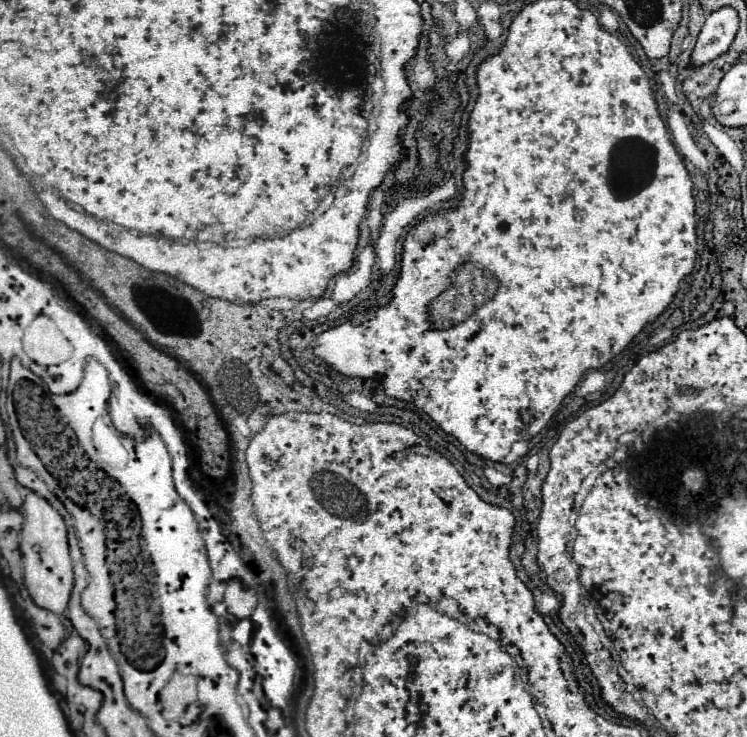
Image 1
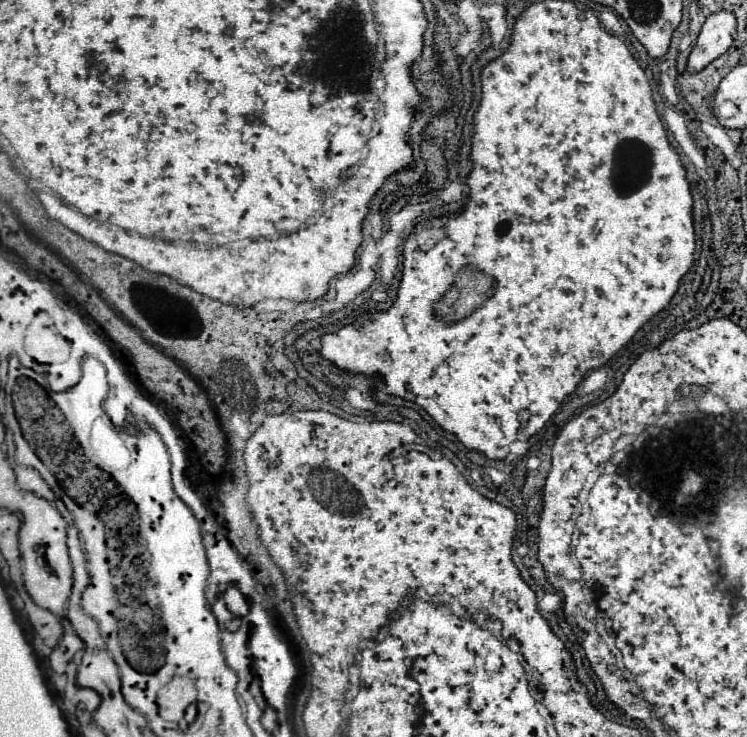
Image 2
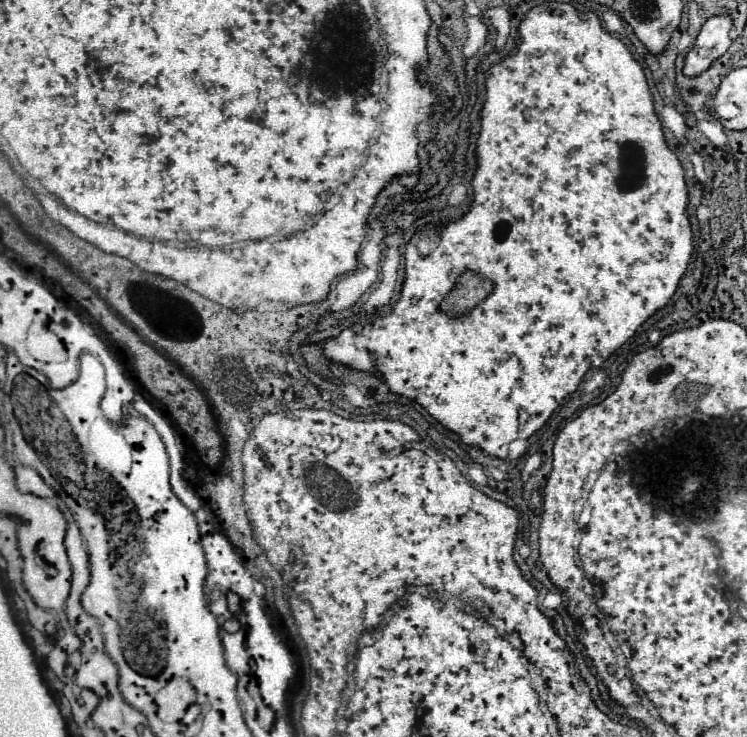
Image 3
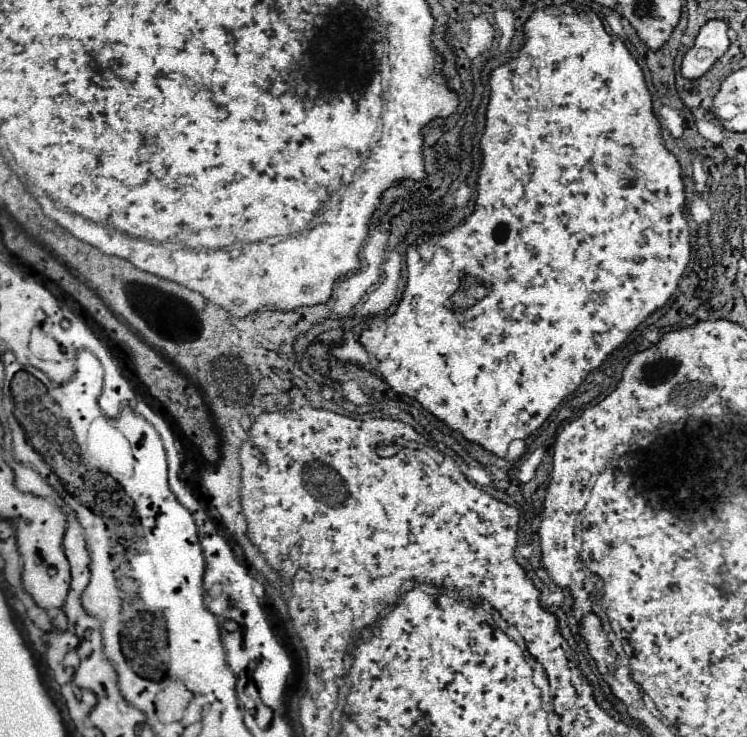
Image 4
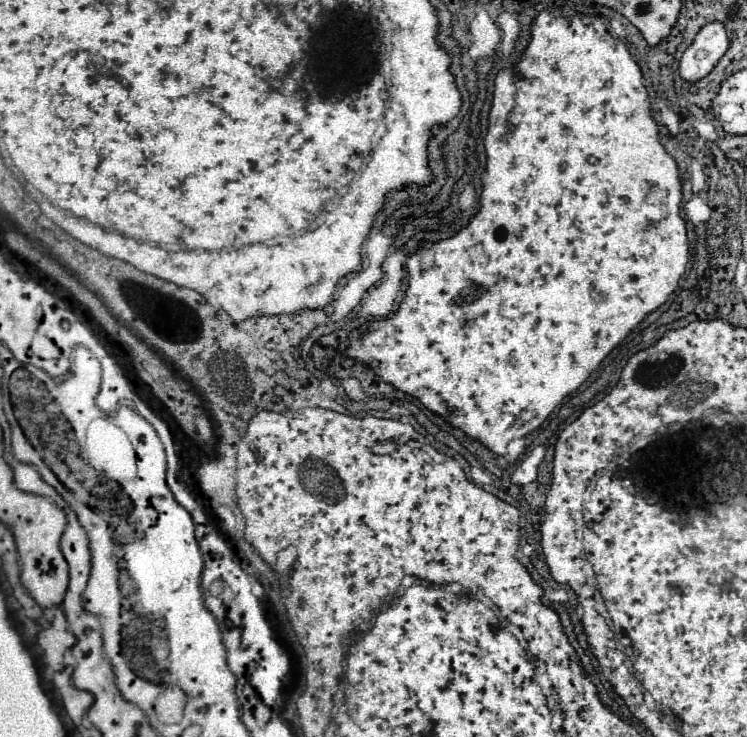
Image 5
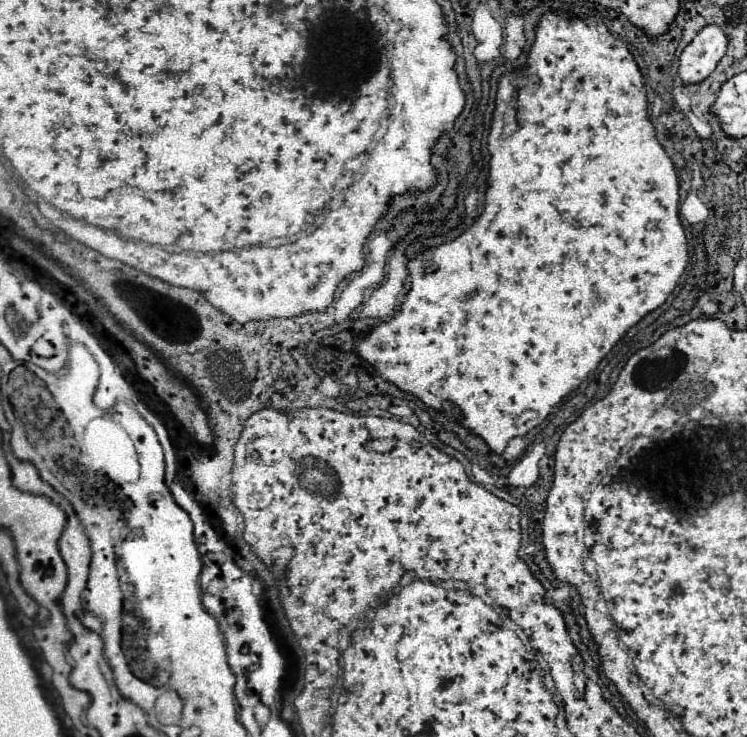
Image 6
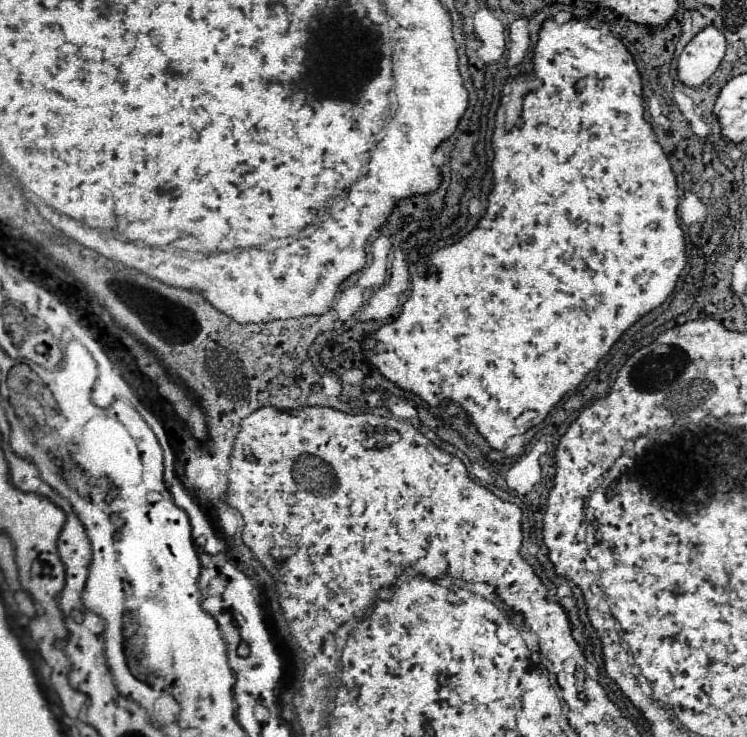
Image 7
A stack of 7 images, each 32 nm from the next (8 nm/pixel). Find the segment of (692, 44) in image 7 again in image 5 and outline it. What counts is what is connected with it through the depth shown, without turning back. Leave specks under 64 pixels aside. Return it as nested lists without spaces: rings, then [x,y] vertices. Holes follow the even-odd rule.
[[[720,22],[706,24],[680,58],[678,72],[682,80],[698,82],[708,76],[728,50],[728,44],[728,34]]]

